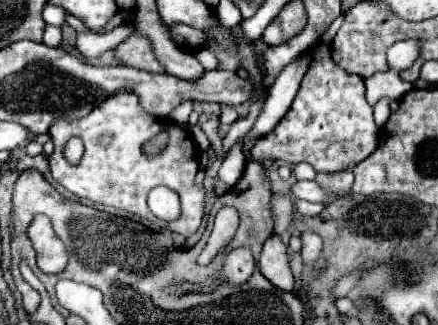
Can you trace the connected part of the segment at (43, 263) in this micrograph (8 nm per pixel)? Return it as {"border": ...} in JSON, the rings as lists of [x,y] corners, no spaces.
{"border":[[[35,215],[27,235],[33,243],[33,249],[37,253],[37,265],[43,273],[49,275],[57,275],[61,271],[65,271],[67,267],[67,249],[61,243],[61,239],[55,235],[49,219],[45,219],[45,215]]]}

